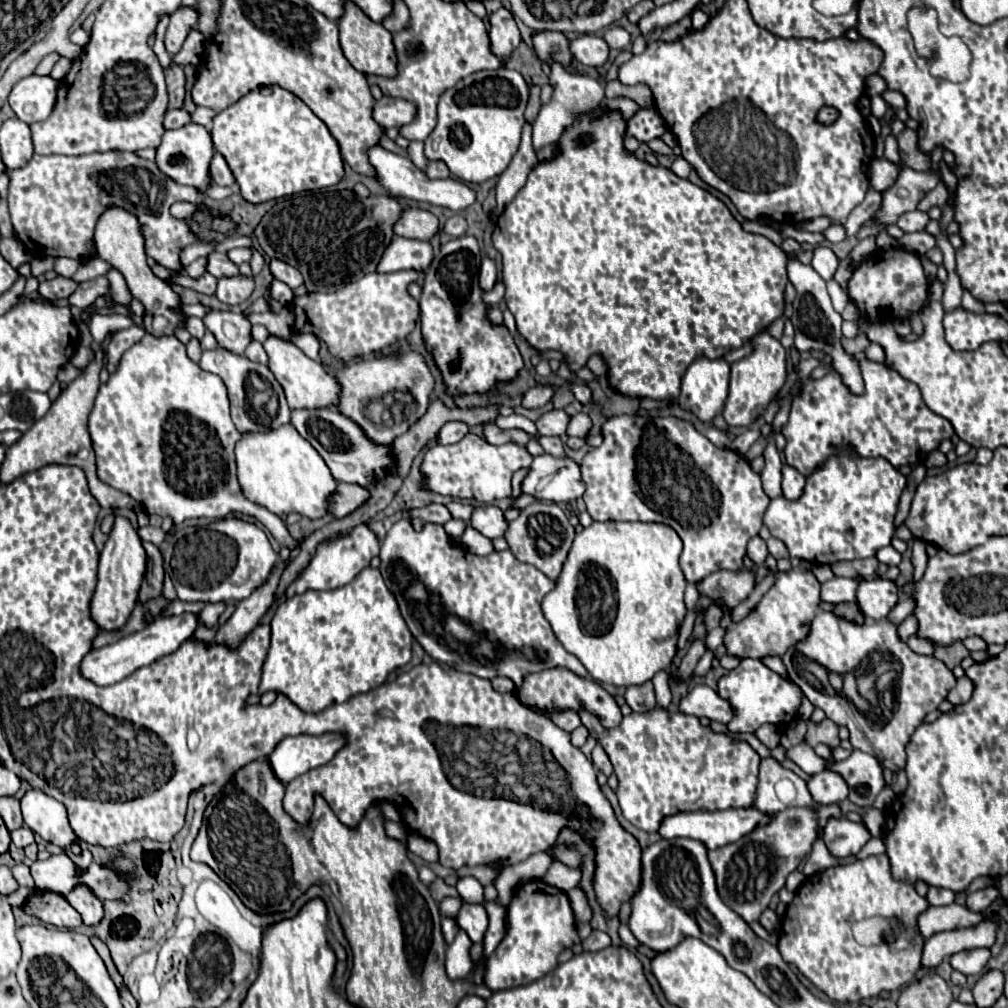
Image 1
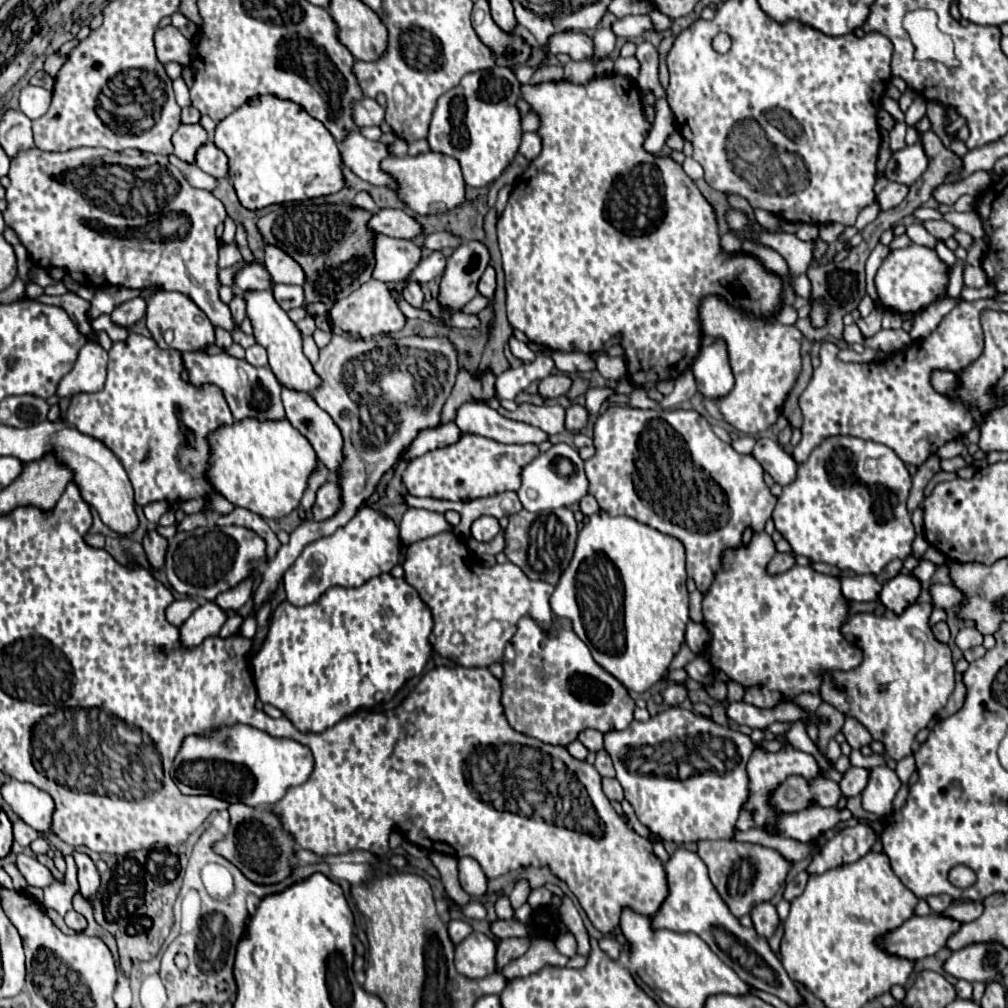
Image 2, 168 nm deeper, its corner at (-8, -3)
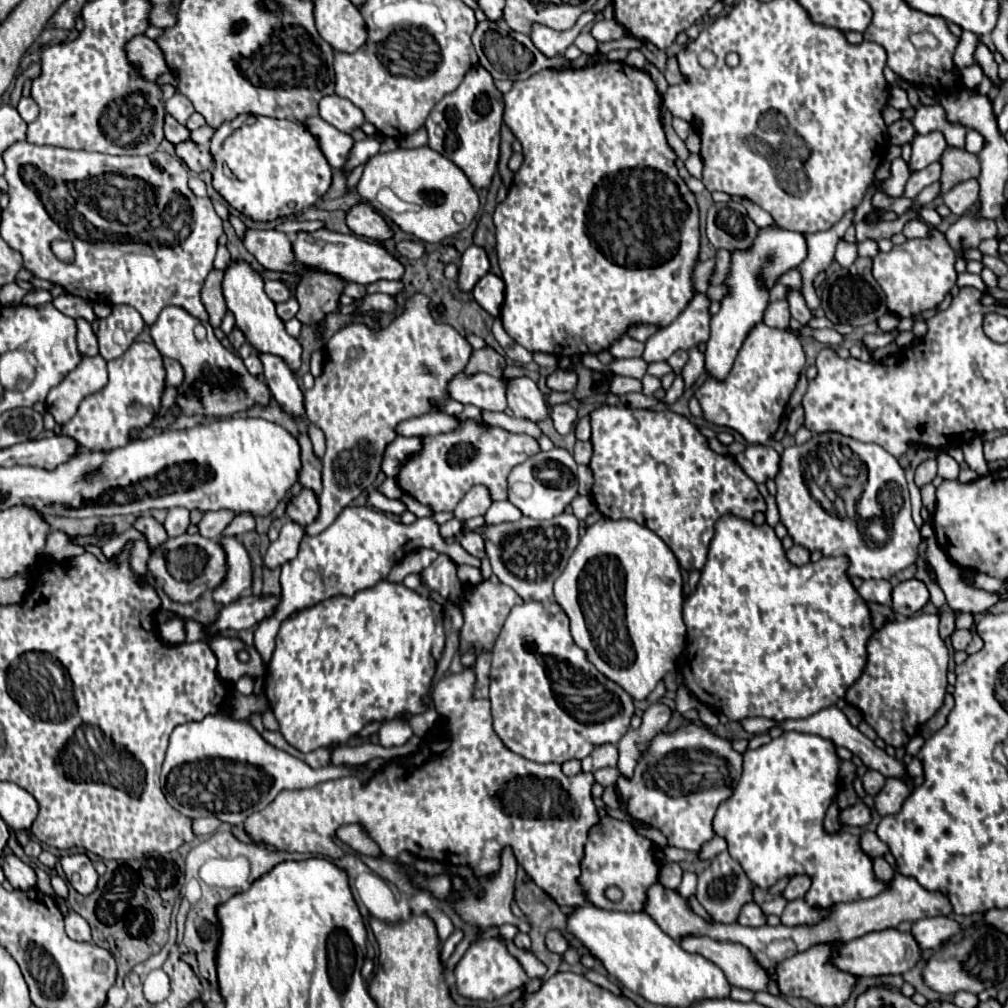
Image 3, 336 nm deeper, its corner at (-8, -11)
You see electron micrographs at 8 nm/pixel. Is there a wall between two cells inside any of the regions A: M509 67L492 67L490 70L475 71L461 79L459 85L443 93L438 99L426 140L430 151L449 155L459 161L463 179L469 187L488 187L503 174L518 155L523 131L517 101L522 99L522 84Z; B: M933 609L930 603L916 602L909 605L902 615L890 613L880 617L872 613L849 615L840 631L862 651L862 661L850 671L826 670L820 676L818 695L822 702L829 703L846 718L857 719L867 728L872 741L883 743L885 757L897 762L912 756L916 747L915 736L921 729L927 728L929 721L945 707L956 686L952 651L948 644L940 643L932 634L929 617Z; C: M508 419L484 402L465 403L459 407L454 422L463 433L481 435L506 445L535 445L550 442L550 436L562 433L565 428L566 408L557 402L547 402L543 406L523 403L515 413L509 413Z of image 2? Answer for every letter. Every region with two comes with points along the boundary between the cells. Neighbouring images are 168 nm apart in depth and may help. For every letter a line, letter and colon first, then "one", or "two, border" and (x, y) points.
A: one
B: one
C: two, border (511, 419), (513, 418), (536, 426), (544, 430), (549, 436)

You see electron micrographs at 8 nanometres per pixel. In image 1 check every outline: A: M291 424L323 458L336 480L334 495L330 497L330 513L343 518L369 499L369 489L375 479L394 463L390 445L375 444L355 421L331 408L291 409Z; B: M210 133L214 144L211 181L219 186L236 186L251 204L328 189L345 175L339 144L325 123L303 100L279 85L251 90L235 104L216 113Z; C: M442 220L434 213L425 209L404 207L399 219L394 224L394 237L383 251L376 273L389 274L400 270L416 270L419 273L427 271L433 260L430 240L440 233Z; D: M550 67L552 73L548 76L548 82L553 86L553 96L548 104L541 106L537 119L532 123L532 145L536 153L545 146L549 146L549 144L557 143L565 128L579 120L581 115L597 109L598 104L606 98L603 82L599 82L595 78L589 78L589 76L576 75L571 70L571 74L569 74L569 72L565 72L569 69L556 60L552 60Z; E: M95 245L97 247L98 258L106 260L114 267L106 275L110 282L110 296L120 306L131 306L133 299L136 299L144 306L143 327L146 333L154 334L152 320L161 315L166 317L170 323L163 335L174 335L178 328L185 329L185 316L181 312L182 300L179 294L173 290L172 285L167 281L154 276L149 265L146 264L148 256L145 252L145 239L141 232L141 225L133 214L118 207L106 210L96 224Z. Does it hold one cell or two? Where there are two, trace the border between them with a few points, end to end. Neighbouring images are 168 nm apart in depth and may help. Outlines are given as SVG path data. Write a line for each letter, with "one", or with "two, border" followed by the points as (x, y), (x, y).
A: two, border (336, 483), (346, 481), (367, 487)
B: two, border (214, 151), (216, 150), (222, 155), (236, 185)
C: two, border (394, 235), (411, 238), (428, 241)
D: one
E: two, border (114, 269), (123, 276), (134, 298)

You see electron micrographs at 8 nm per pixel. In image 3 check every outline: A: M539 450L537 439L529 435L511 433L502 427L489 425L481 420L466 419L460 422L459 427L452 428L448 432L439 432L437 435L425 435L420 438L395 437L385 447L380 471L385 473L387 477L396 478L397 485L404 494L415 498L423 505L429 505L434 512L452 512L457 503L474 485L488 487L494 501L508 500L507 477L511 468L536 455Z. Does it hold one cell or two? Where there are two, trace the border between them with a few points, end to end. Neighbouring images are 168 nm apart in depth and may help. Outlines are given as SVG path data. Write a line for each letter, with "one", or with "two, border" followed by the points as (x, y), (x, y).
A: two, border (420, 438), (419, 449), (399, 466), (396, 477)

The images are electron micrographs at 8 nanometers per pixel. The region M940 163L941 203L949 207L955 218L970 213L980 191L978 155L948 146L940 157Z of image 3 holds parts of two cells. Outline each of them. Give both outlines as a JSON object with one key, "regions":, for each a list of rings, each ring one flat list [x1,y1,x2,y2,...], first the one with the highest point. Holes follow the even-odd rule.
{"regions":[[[948,146,940,157,940,163,942,165,940,177,942,194,962,181,979,178,979,157,966,149]],[[968,179,942,194,940,201,947,205,953,217,957,218,971,212,975,202,978,201,979,191,978,179]]]}

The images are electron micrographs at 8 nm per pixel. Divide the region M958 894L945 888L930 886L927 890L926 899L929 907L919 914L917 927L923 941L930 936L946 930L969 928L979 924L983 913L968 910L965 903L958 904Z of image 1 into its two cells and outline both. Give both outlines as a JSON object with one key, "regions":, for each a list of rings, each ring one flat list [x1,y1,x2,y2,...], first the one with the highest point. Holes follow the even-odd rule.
{"regions":[[[930,886,927,890,926,899,930,906,945,906,952,904,957,900,958,894,953,893,952,890,946,890,945,888,936,888,936,886]],[[955,900,952,904,945,906,930,906,925,912,919,914,917,927,923,941,927,941,930,936,946,930,969,928,979,924,983,918,983,913,976,913,968,910,965,903]]]}

